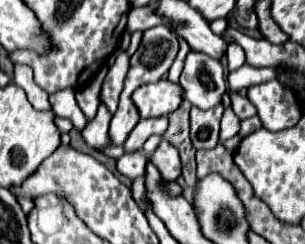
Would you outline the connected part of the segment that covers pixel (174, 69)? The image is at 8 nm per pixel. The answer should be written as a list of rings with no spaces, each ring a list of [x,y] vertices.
[[[181,40],[181,50],[179,50],[179,54],[177,54],[177,58],[175,58],[175,62],[173,62],[173,66],[171,66],[171,70],[169,70],[169,80],[171,82],[179,82],[179,78],[181,75],[181,64],[183,64],[183,60],[185,60],[185,56],[187,56],[187,52],[189,52],[189,46]]]

